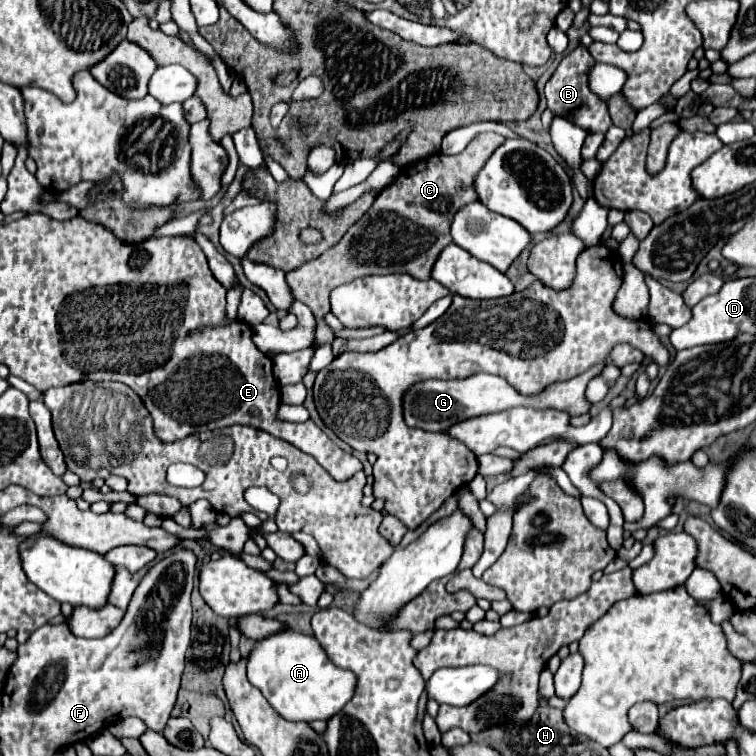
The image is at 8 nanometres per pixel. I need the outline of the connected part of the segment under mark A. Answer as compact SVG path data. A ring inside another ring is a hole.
M283 630L259 640L247 660L247 678L283 718L305 722L333 718L355 696L357 688L357 676L351 670L337 668L315 636L295 630Z

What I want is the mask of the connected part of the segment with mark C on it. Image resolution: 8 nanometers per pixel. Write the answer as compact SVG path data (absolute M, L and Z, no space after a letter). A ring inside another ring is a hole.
M483 132L477 134L471 144L457 156L445 156L445 154L433 154L431 158L425 158L423 162L415 162L415 166L401 168L399 176L391 186L387 186L379 196L375 198L369 212L355 224L347 234L341 238L341 244L329 248L319 258L303 264L299 270L293 270L287 274L287 284L291 286L295 298L311 308L317 320L317 332L315 332L315 344L331 344L335 340L335 332L325 322L325 316L331 312L329 306L329 294L333 288L351 282L353 278L361 274L395 274L395 272L407 272L419 280L429 280L433 264L439 258L439 252L453 242L451 238L451 222L457 210L467 206L469 202L479 200L475 190L475 176L485 166L485 162L491 158L495 148L499 148L505 142L503 136L495 132Z

